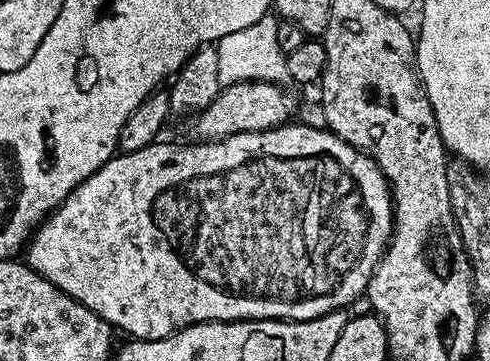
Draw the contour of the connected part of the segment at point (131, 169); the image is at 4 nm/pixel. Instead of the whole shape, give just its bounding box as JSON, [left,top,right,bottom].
[25,122,393,340]

